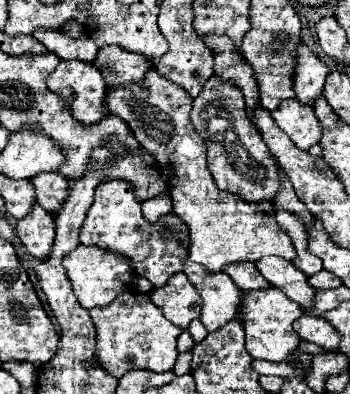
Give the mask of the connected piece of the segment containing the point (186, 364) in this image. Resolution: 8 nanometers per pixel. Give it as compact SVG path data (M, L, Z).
M183 352L183 354L177 356L177 362L175 362L173 372L177 376L183 376L183 374L189 374L191 372L191 352Z

